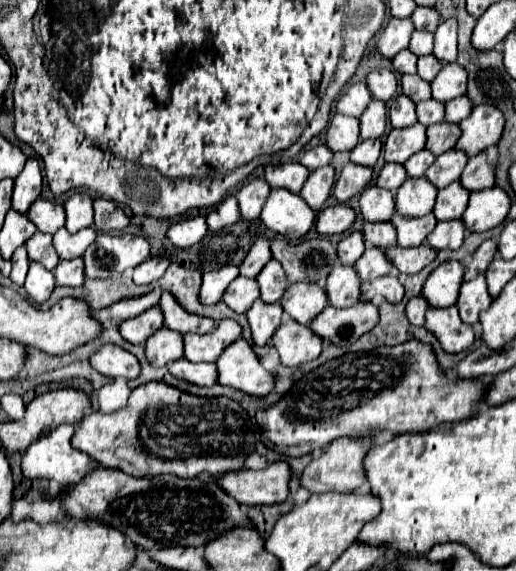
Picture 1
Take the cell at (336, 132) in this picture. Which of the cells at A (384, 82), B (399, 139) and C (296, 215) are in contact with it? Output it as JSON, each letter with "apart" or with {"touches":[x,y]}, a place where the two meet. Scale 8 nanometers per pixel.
{"A":"apart","B":"apart","C":"apart"}

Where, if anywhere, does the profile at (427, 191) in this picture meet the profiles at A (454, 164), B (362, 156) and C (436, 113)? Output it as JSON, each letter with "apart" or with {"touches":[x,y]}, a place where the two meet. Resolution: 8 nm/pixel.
{"A":{"touches":[431,182]},"B":"apart","C":"apart"}

